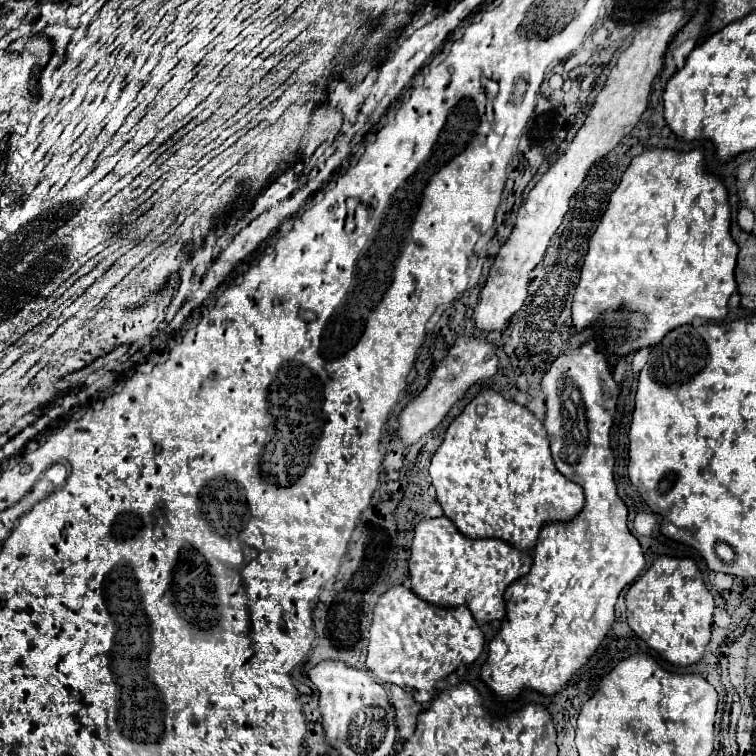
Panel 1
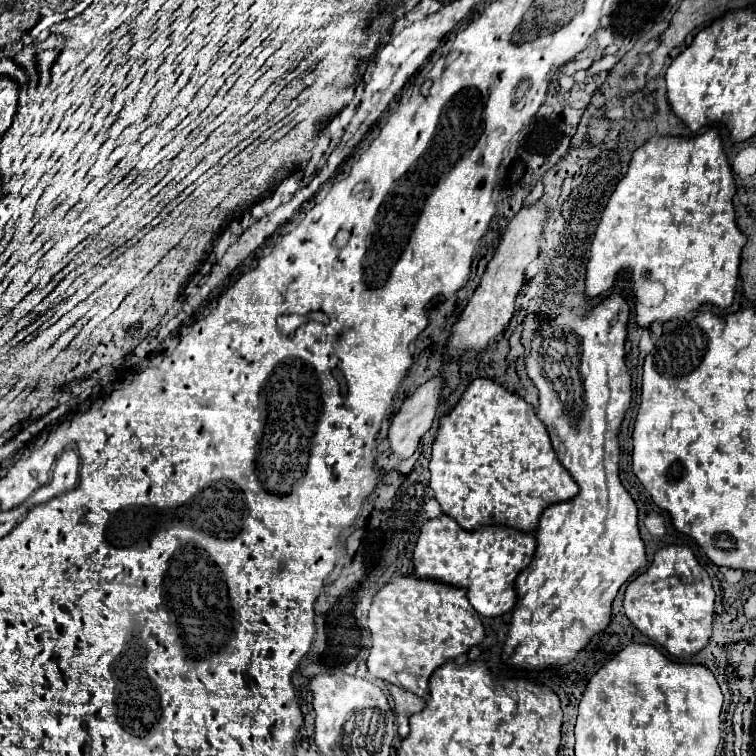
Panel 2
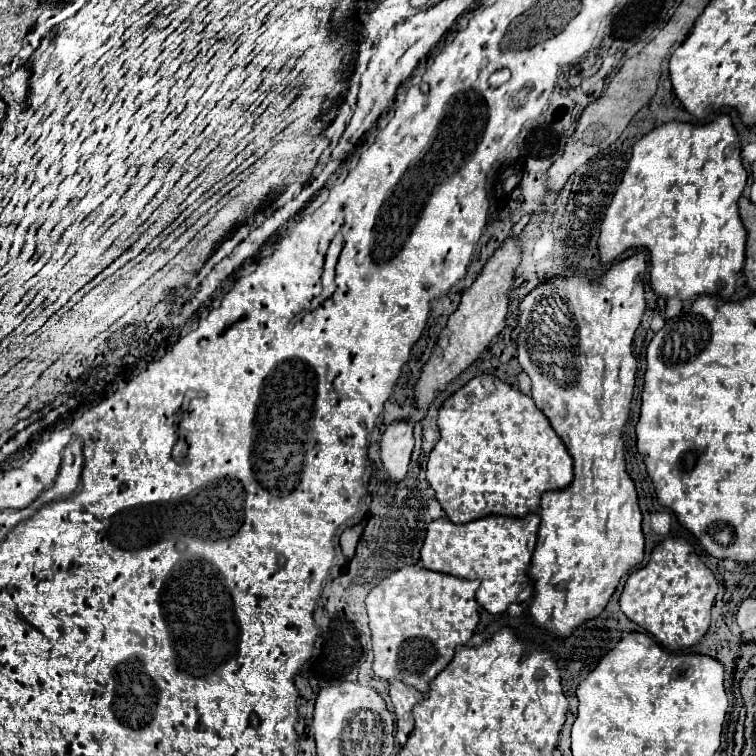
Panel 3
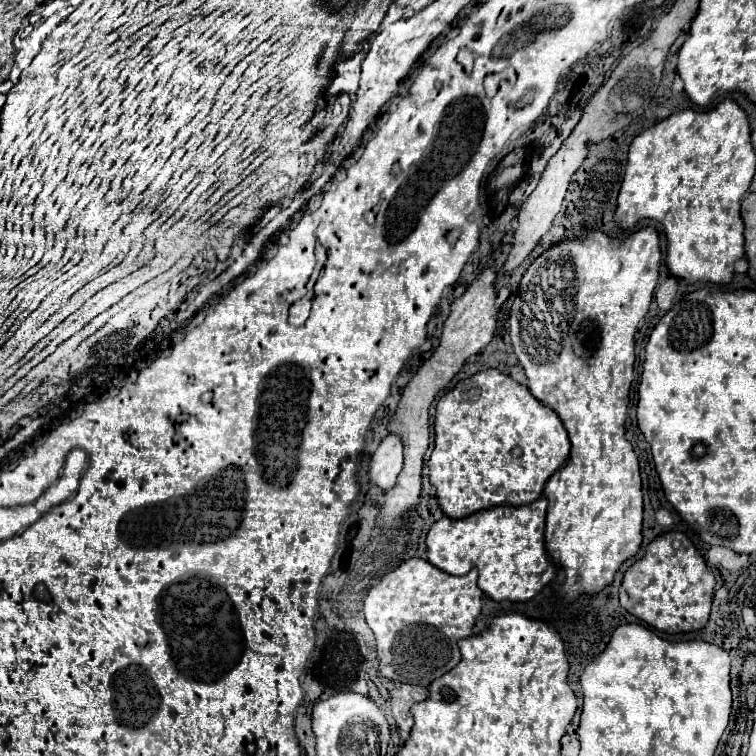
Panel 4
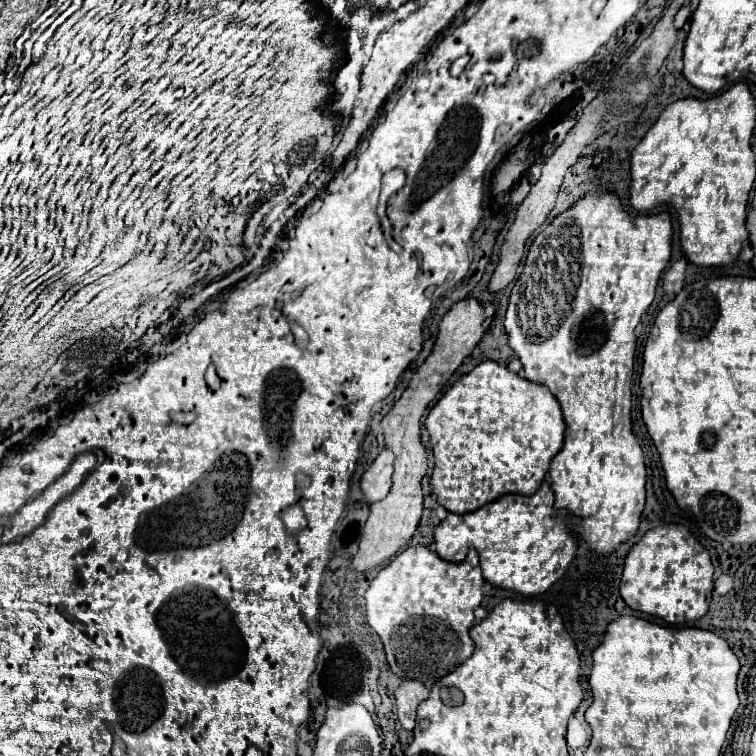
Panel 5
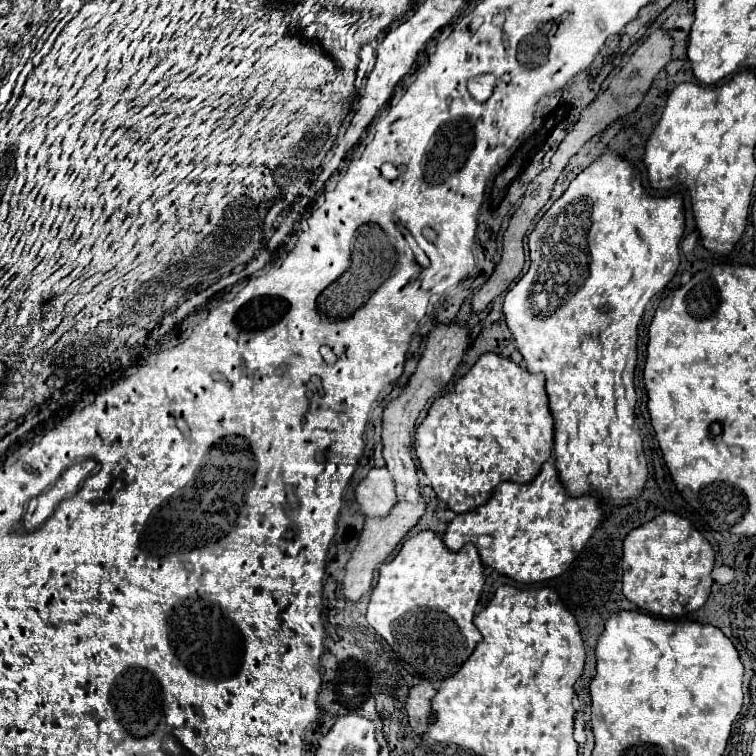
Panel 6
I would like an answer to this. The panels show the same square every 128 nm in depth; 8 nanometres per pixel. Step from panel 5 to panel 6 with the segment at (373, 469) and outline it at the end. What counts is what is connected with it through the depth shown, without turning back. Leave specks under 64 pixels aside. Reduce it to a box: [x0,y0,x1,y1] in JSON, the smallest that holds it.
[356,468,396,518]

